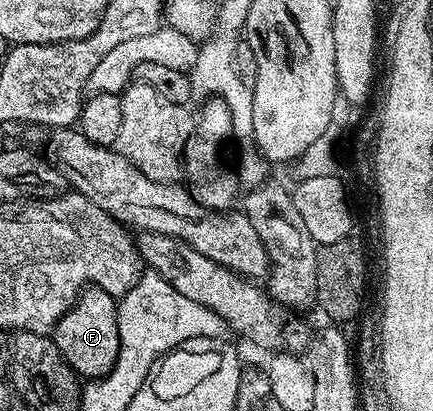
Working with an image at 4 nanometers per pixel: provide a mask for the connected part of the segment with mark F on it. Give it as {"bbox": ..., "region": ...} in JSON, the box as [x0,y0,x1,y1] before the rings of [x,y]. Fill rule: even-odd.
{"bbox":[51,286,119,380],"region":[[[88,286],[81,292],[76,303],[53,326],[51,338],[59,353],[77,372],[82,380],[102,379],[115,365],[119,353],[119,329],[117,328],[118,300],[103,289]]]}

